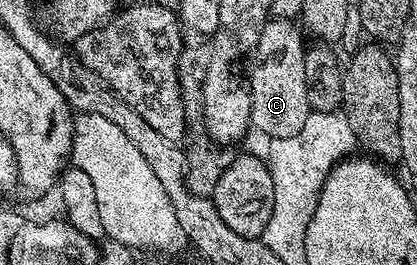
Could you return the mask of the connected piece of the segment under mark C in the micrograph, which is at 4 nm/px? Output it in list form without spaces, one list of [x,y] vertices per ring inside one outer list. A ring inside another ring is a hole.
[[[278,18],[268,19],[267,25],[261,30],[257,38],[257,46],[254,52],[250,53],[251,73],[246,73],[245,79],[251,90],[251,128],[254,131],[264,132],[271,140],[284,140],[301,126],[305,126],[305,118],[313,110],[309,106],[309,94],[305,82],[305,43],[303,44],[305,32],[295,20],[280,20]]]

